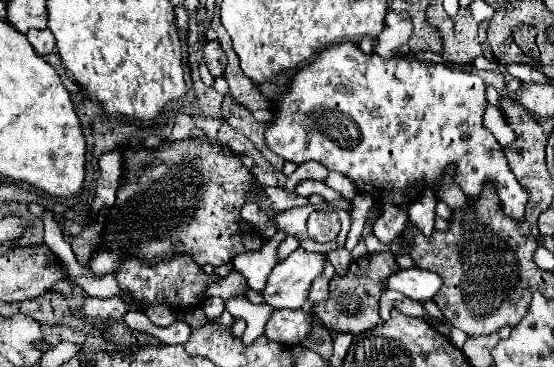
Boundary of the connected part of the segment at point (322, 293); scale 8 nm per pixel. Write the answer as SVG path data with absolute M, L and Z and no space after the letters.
M327 261L323 273L321 273L321 275L313 281L313 285L311 285L311 291L309 291L309 305L319 303L319 301L325 301L325 299L329 297L329 281L331 281L333 275L335 275L335 269L333 269L331 261Z

